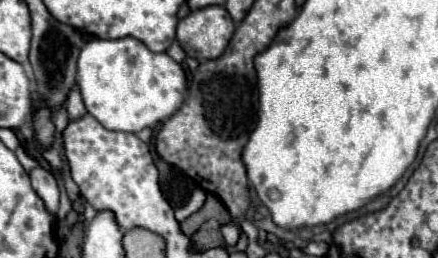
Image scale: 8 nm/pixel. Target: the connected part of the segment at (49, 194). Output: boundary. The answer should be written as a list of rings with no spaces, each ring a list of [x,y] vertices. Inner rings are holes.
[[[35,167],[29,173],[31,177],[31,185],[37,191],[37,195],[45,201],[45,207],[55,213],[59,207],[59,187],[55,181],[55,175],[43,167]]]

